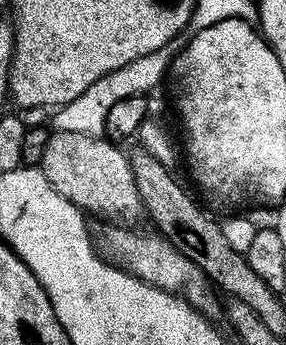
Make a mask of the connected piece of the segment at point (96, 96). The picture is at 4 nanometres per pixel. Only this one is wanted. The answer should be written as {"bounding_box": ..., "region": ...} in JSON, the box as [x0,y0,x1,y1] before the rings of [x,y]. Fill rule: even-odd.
{"bounding_box":[51,46,170,135],"region":[[[163,46],[138,60],[130,60],[130,64],[102,76],[102,80],[94,80],[94,84],[90,84],[90,88],[86,88],[86,92],[82,92],[82,96],[78,96],[78,100],[70,100],[70,104],[59,107],[51,115],[51,125],[58,130],[103,135],[104,121],[106,115],[110,113],[112,105],[118,104],[118,100],[126,100],[126,96],[147,95],[148,90],[154,89],[163,80],[164,74],[166,78],[166,71],[170,66],[169,52],[169,47]]]}

